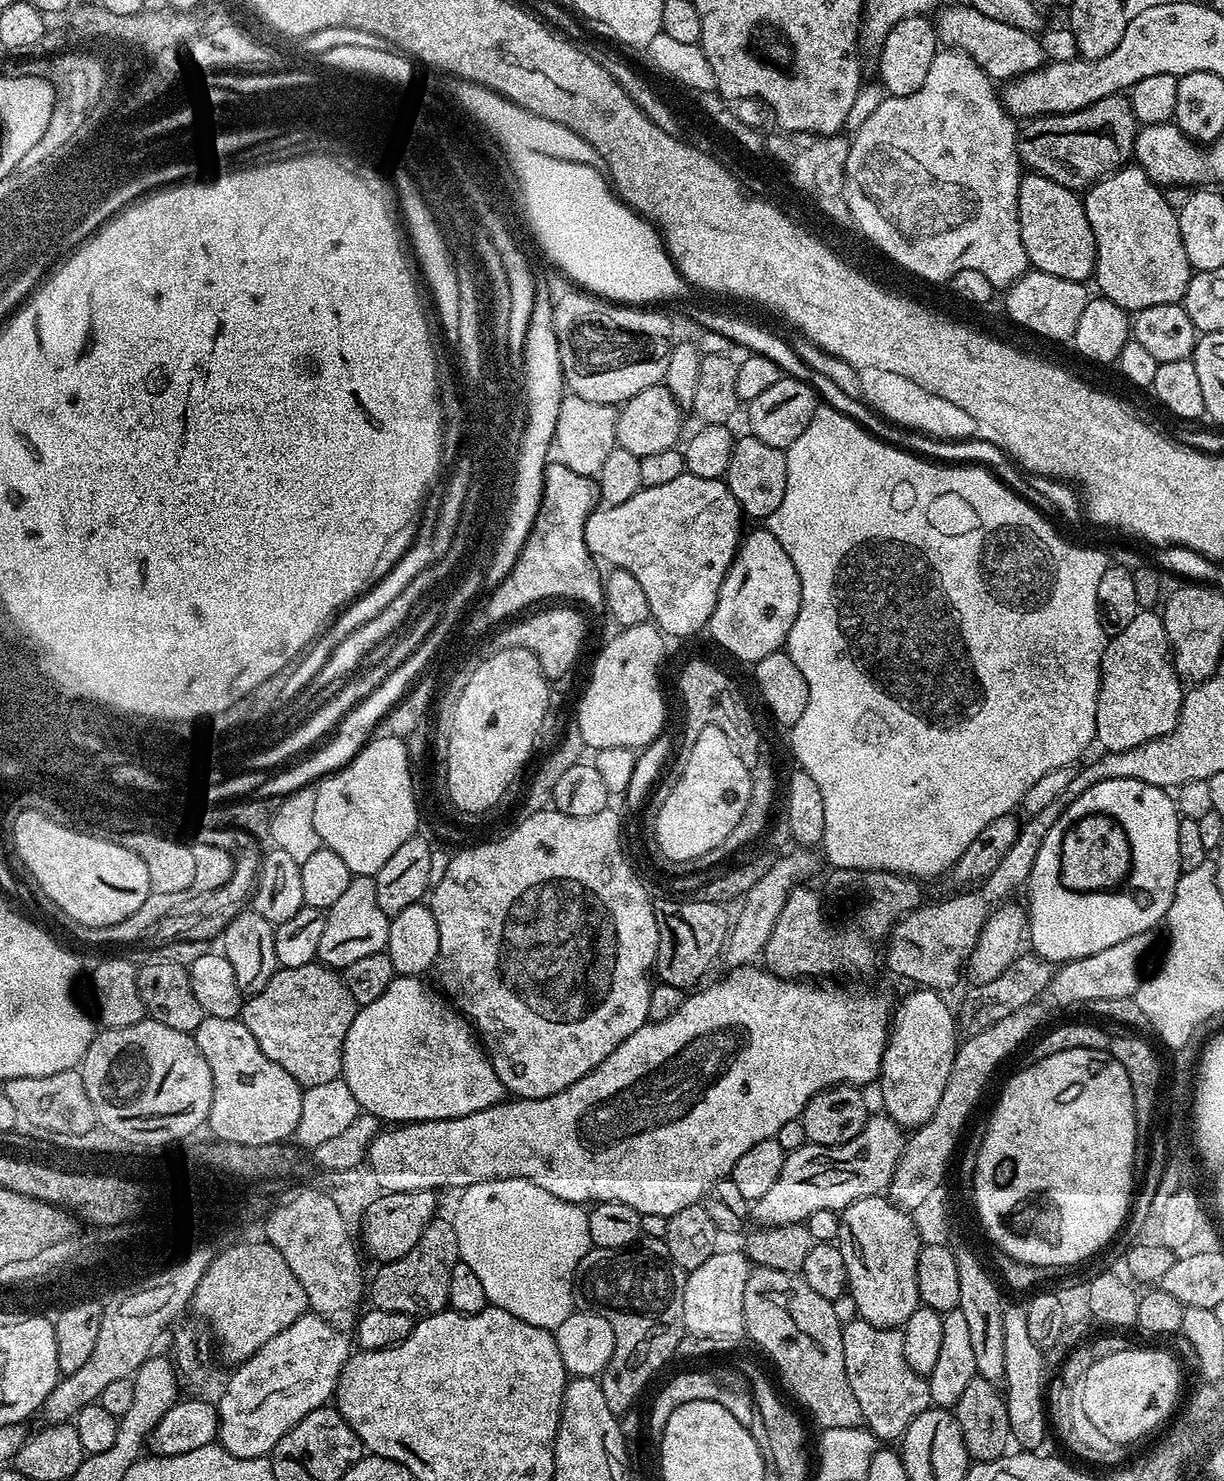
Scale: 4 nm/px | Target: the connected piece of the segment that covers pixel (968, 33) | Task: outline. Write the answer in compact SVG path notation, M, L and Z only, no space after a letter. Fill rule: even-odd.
M964 2L942 8L934 16L937 41L944 48L954 48L974 58L974 62L982 66L982 70L992 81L1007 82L1033 72L1035 68L1044 67L1046 59L1043 46L1033 33L1018 30L1018 26L1005 26L1002 22L994 22L994 18L978 14L978 10L970 8Z

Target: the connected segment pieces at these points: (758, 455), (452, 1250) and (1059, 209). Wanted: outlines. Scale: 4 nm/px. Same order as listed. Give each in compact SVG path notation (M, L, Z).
M751 434L737 439L732 446L730 466L723 479L728 485L730 494L738 502L741 513L745 517L753 516L756 522L767 521L778 506L782 506L782 498L786 495L786 474L788 473L788 453L785 449L769 446L762 438Z
M433 1218L422 1230L422 1238L410 1246L410 1254L381 1263L376 1277L370 1280L371 1307L382 1310L398 1310L398 1314L410 1314L413 1318L432 1316L449 1307L450 1274L460 1258L458 1234L454 1234L451 1219Z
M1037 172L1021 175L1018 186L1018 222L1022 230L1022 246L1026 246L1026 258L1033 269L1057 278L1081 282L1093 279L1096 270L1094 230L1090 230L1083 199L1073 189L1062 186Z

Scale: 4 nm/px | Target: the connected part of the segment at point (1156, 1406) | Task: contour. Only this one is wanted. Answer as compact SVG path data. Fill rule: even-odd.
M1131 1346L1120 1354L1102 1358L1087 1371L1079 1391L1078 1408L1098 1436L1124 1446L1152 1432L1173 1415L1172 1407L1180 1396L1180 1368L1168 1352L1156 1348Z

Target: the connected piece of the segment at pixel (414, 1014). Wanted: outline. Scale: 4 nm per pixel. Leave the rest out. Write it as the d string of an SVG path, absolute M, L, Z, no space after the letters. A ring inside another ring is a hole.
M397 976L382 990L379 998L374 1002L363 1005L357 1011L354 1022L346 1034L344 1043L344 1070L342 1079L346 1086L350 1086L350 1094L358 1101L361 1109L367 1115L377 1116L381 1122L415 1122L417 1120L453 1120L474 1114L478 1110L486 1110L490 1106L501 1103L506 1093L498 1074L494 1074L494 1066L488 1061L488 1053L484 1051L477 1033L470 1027L469 1021L447 999L435 996L430 989L424 985L425 981L419 976Z

